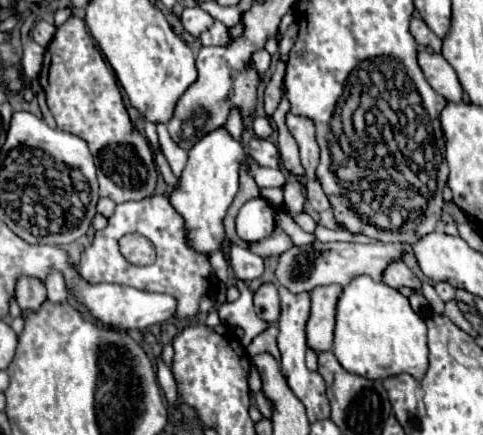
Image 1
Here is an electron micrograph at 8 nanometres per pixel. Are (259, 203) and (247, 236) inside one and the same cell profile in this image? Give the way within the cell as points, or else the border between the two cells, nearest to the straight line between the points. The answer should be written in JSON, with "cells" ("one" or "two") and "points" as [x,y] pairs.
{"cells":"one","points":[[253,220]]}

